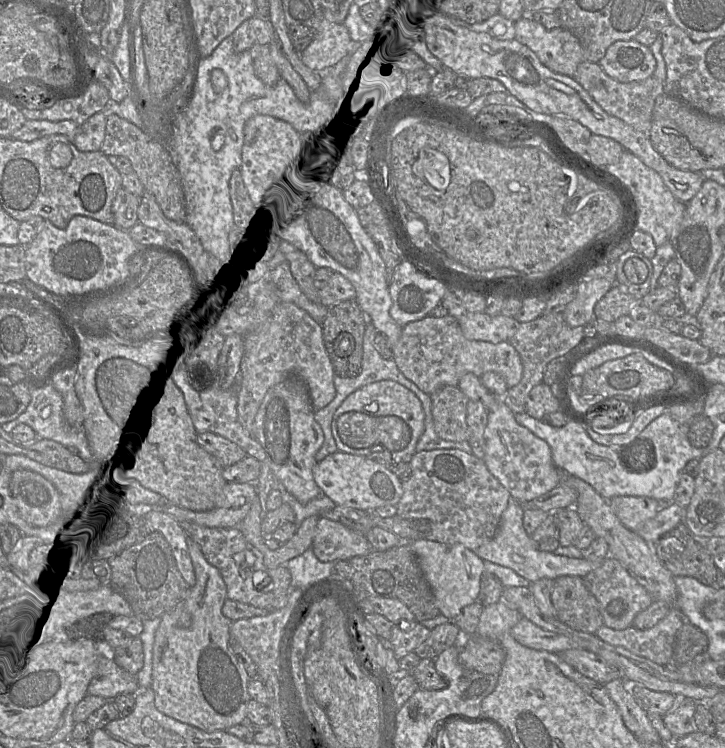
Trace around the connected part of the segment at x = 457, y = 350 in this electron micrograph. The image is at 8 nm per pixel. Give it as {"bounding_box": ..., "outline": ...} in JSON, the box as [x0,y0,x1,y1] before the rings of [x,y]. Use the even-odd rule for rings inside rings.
{"bounding_box":[392,314,523,395],"outline":[[[449,314],[444,317],[427,315],[404,325],[392,352],[393,359],[403,375],[429,395],[444,386],[457,386],[460,378],[469,372],[479,377],[485,372],[497,372],[504,377],[508,388],[516,386],[523,374],[521,357],[509,341],[491,343],[469,340],[463,335],[458,319]]]}

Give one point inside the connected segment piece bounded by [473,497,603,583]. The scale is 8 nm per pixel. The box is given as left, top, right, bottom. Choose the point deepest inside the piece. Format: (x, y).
(511, 547)

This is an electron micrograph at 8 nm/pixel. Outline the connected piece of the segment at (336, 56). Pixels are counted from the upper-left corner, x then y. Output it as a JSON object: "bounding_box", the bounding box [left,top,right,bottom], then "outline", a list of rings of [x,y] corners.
{"bounding_box":[301,20,357,72],"outline":[[[323,20],[313,31],[313,40],[301,53],[301,59],[311,70],[322,72],[352,56],[357,45],[344,24]]]}

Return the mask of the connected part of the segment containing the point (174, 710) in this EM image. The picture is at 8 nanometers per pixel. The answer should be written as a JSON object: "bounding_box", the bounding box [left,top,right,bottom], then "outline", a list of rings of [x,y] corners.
{"bounding_box":[151,536,249,732],"outline":[[[187,536],[188,551],[196,583],[184,600],[192,623],[188,628],[174,624],[171,610],[161,616],[152,655],[151,688],[154,704],[162,714],[205,732],[226,730],[246,721],[249,677],[229,648],[232,621],[222,614],[227,588],[219,570],[203,555],[199,545]]]}

